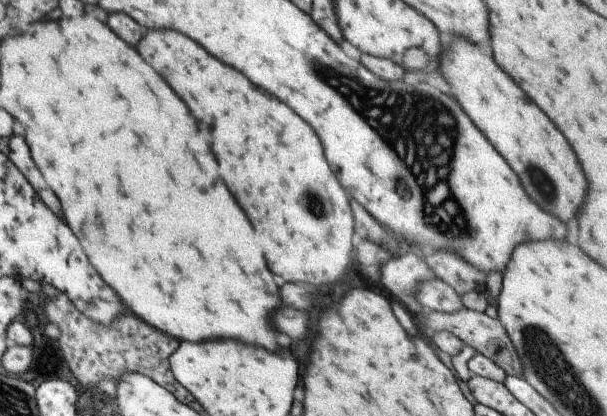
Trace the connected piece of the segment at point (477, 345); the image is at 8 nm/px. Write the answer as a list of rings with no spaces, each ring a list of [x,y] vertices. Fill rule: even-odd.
[[[467,307],[461,308],[459,312],[452,312],[451,314],[427,310],[425,314],[421,314],[418,317],[415,314],[412,315],[415,323],[419,323],[421,327],[425,328],[427,333],[434,334],[439,331],[450,332],[457,336],[461,342],[464,342],[465,345],[473,347],[476,349],[476,352],[495,362],[499,368],[503,368],[507,375],[523,376],[522,359],[519,358],[519,354],[515,350],[511,338],[509,338],[503,324],[501,324],[498,318],[492,318],[485,314],[485,312],[474,311],[467,309]]]

